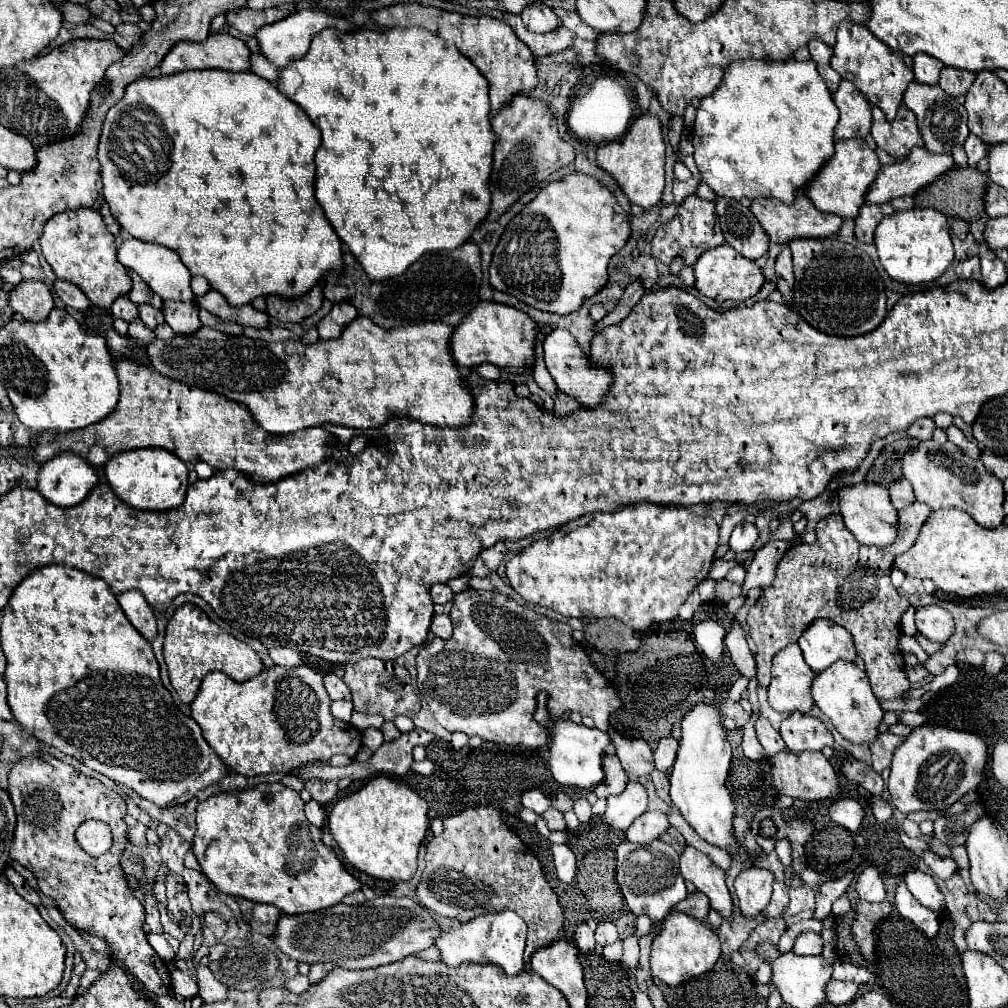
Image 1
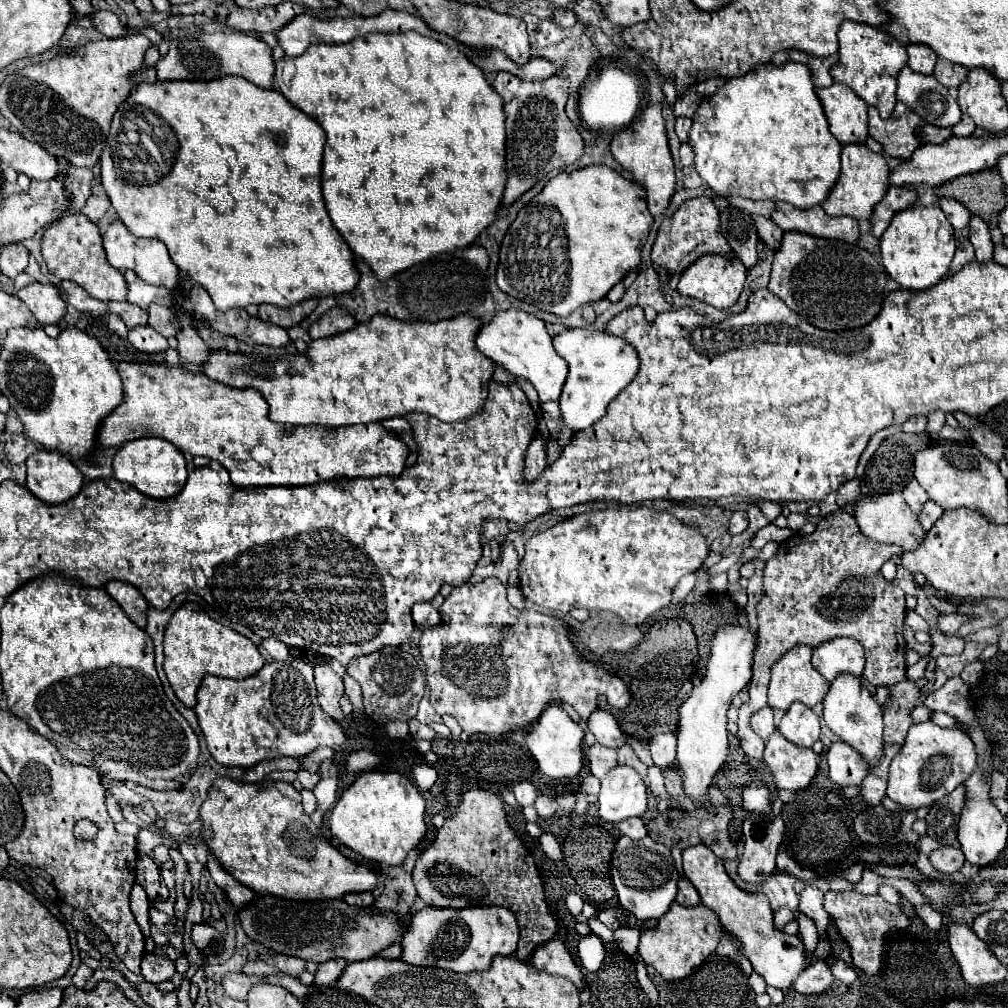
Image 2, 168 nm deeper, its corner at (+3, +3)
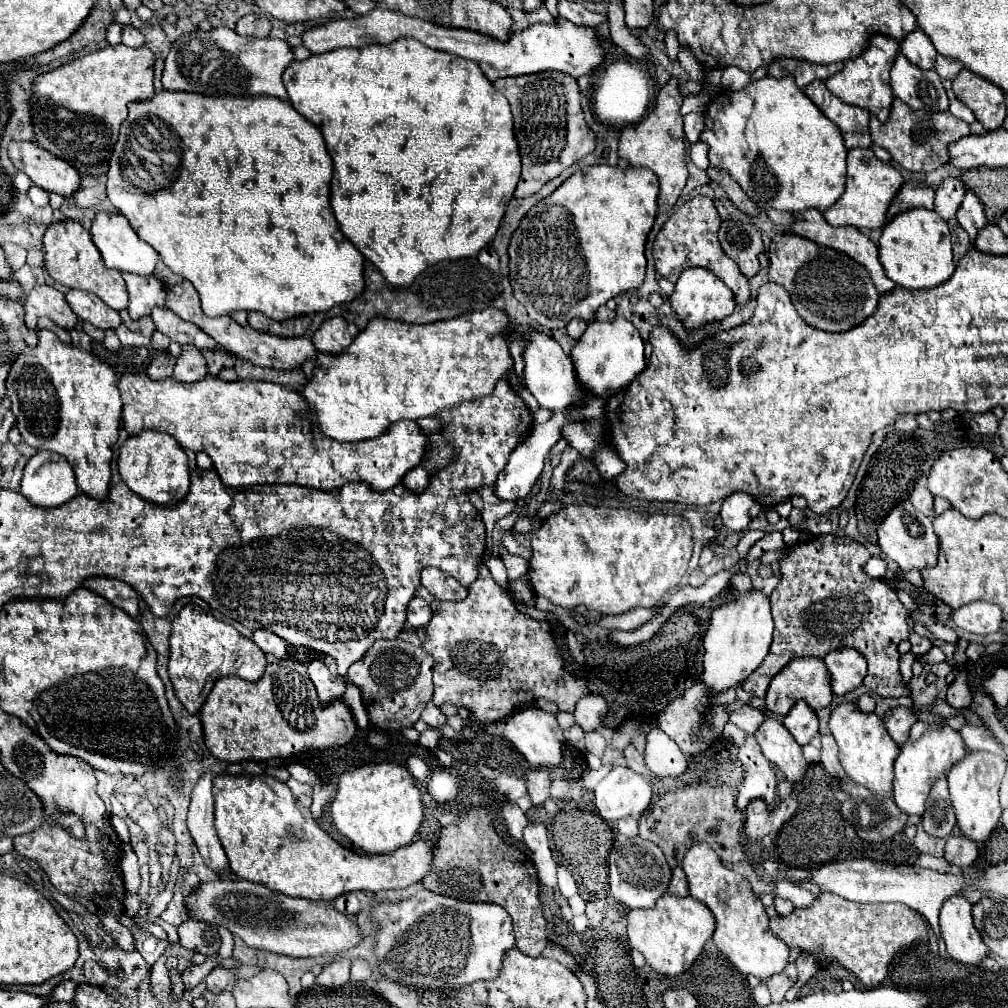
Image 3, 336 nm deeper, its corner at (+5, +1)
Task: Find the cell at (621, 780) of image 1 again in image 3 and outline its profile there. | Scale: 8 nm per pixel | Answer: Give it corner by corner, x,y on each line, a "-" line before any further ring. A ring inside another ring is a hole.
600,731
586,733
586,749
588,749
592,755
596,755
596,757
602,757
602,755
604,755
606,741
604,741
604,737
600,735

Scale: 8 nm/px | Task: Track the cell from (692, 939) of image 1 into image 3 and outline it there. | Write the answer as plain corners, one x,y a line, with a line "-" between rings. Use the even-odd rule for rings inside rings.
664,893
652,909
636,909
628,913
630,947
640,951
646,963
666,977
678,977
684,971
688,971
702,953
704,943
712,939
714,931
716,931
716,919
712,911
692,897
680,899

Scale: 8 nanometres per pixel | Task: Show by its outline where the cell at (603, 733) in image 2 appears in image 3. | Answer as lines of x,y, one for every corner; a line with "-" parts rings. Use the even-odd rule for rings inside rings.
586,695
576,703
574,717
584,731
594,731
598,729
598,725
602,725
606,713
608,713
606,701
600,695

